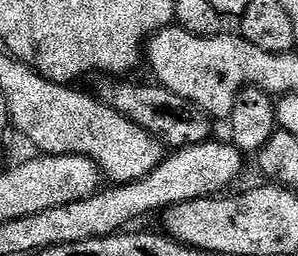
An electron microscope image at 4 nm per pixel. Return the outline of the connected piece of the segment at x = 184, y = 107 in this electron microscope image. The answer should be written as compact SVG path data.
M123 76L100 77L100 82L93 87L93 93L99 101L116 110L121 116L133 120L133 124L145 128L145 132L158 138L164 147L171 150L201 144L212 137L213 119L202 108L158 84L138 86L135 82L126 82L127 80Z

